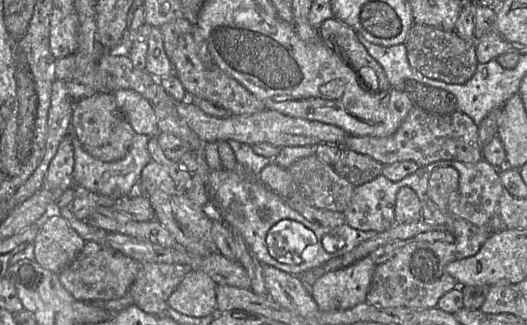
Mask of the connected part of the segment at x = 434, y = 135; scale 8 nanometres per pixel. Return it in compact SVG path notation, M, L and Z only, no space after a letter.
M414 106L399 128L390 136L372 137L348 135L341 148L368 155L386 166L401 161L413 161L420 167L442 160L475 164L482 159L479 126L466 114L455 111L447 115L426 112Z

